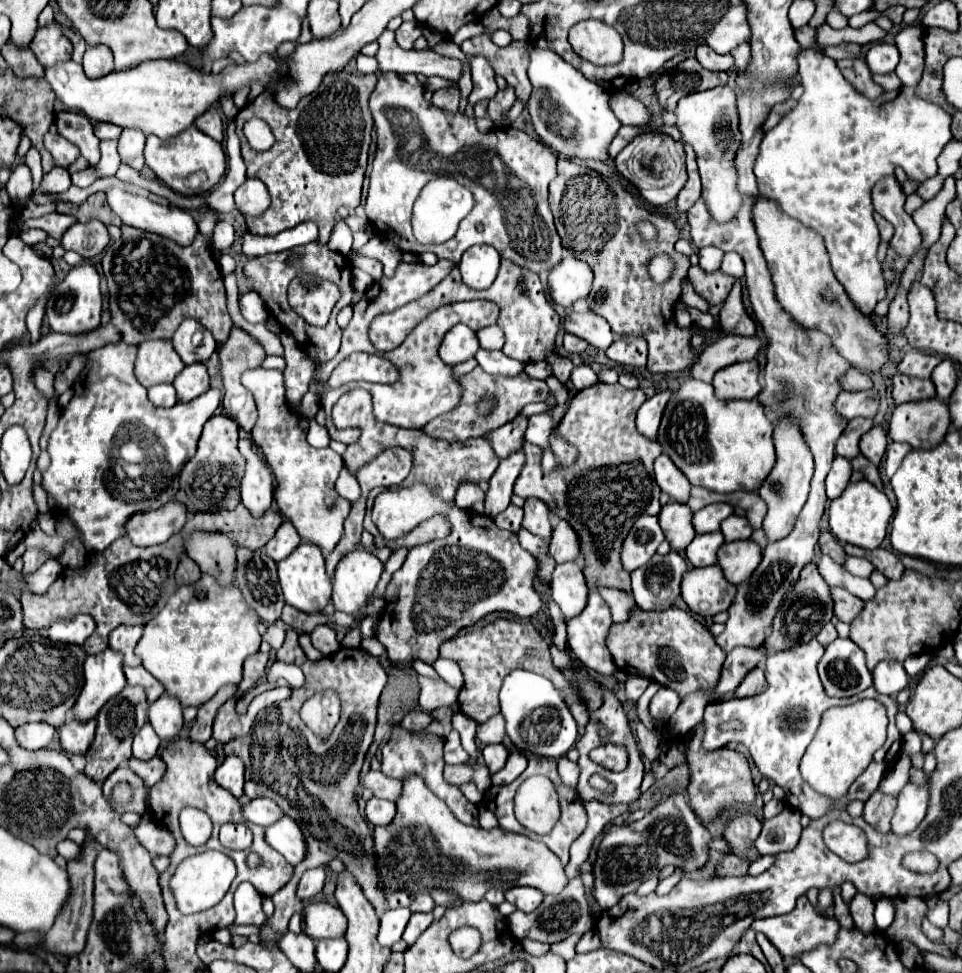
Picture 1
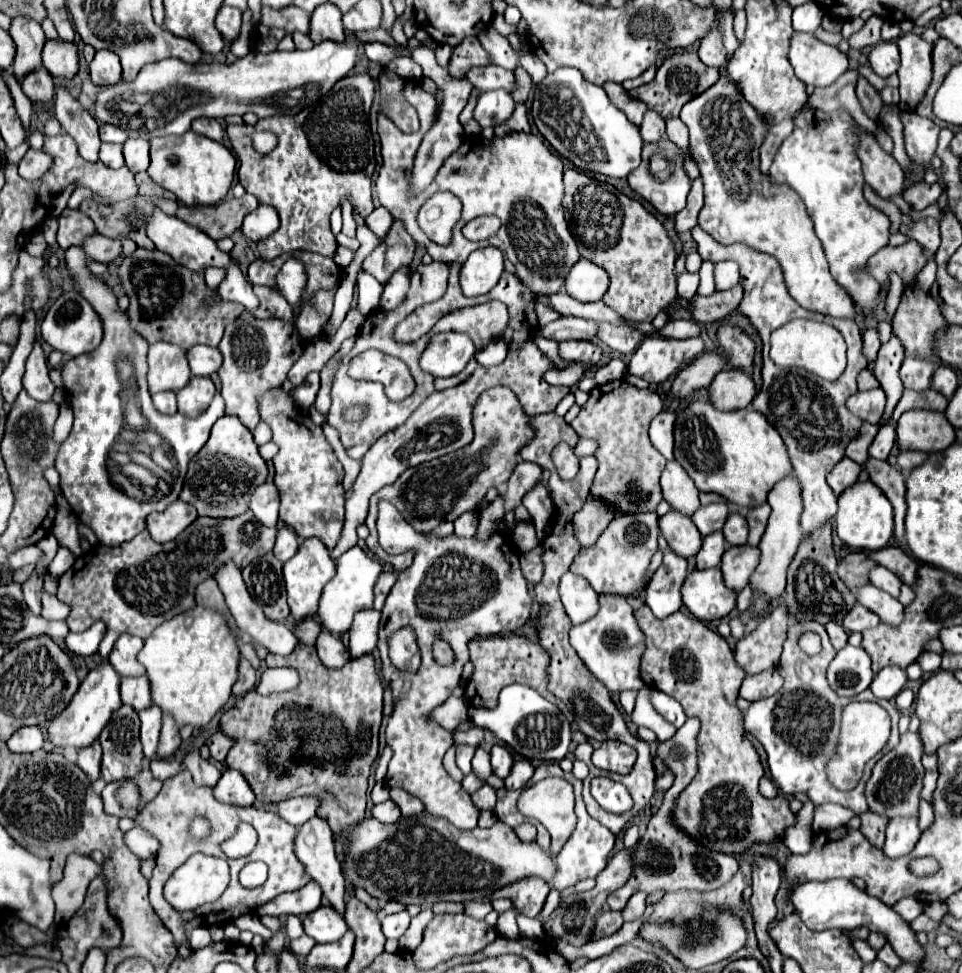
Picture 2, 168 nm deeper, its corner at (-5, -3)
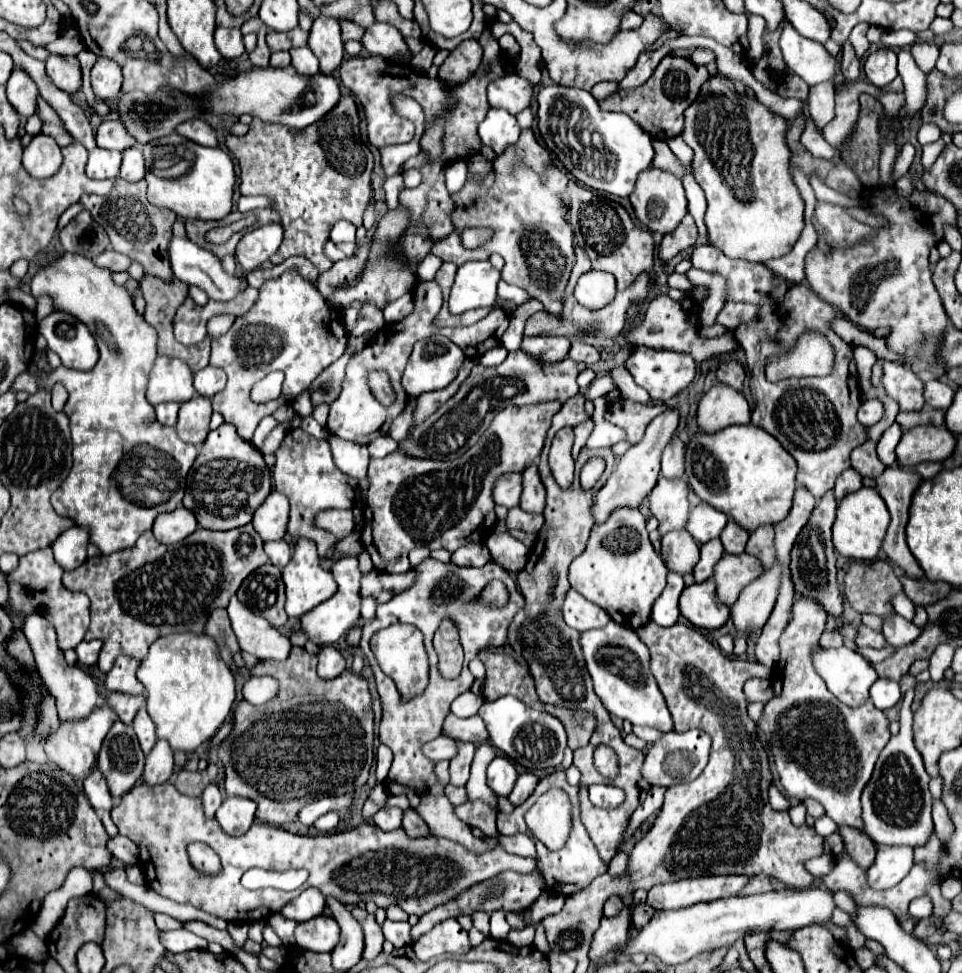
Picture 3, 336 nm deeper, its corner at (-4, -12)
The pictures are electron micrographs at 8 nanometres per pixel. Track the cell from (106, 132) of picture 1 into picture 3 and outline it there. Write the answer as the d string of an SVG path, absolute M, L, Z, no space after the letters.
M118 119L104 121L96 131L96 141L98 141L98 147L116 149L116 151L124 151L136 145L136 139L126 131L124 123Z

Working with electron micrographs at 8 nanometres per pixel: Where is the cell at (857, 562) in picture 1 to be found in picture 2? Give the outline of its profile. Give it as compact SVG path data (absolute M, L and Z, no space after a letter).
M875 566L871 572L869 572L869 582L875 584L877 588L889 592L891 596L899 596L899 588L901 588L901 580L897 580L897 576L893 572L889 572L887 568L883 566Z

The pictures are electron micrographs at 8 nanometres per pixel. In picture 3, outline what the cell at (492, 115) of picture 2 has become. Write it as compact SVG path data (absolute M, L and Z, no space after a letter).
M490 109L486 119L480 123L480 139L484 145L488 145L496 157L506 151L506 147L514 145L520 139L520 125L514 115L510 115L504 109Z

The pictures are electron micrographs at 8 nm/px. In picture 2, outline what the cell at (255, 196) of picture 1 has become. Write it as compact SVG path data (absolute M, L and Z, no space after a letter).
M259 204L257 210L253 210L253 212L249 212L245 216L241 232L249 240L257 242L257 240L261 240L265 236L271 236L273 230L277 230L277 228L279 228L277 210L273 210L273 206L269 206L269 204Z

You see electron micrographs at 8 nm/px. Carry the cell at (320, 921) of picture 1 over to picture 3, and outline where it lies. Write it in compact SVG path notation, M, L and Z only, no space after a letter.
M318 915L298 923L294 937L298 947L314 951L314 953L324 953L336 947L336 941L340 939L340 929L332 917Z

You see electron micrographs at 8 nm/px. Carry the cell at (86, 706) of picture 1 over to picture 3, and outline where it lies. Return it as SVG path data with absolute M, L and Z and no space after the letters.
M96 707L92 711L92 717L88 717L88 721L64 721L60 729L52 733L52 737L46 737L48 761L54 763L64 773L72 775L74 781L84 781L94 771L100 745L114 721L116 721L116 715L112 713L112 709L104 709L104 707Z

